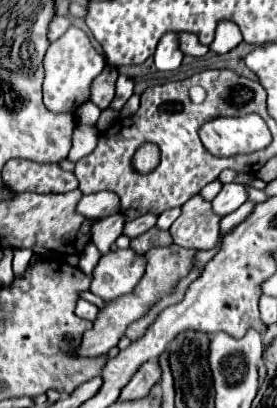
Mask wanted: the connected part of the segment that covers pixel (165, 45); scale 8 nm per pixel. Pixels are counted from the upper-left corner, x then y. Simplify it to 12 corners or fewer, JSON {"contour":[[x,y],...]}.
{"contour":[[177,33],[161,37],[155,51],[155,67],[173,71],[181,65]]}

